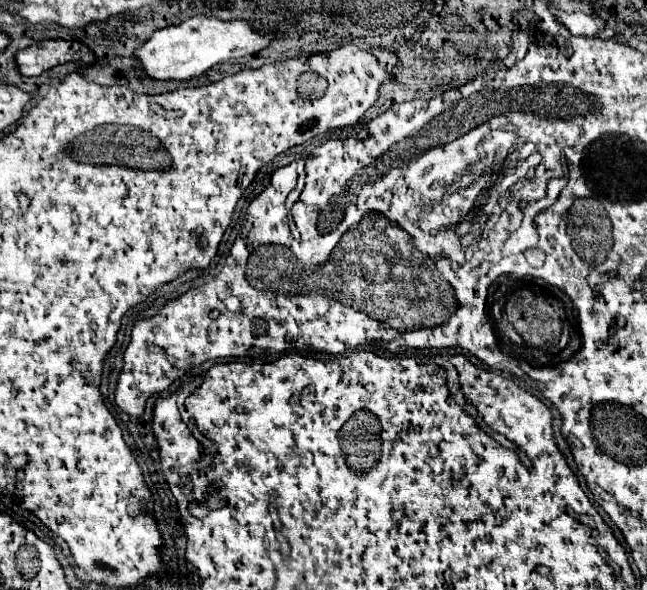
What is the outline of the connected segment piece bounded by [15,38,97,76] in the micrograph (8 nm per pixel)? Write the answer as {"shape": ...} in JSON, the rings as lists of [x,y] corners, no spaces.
{"shape":[[[61,38],[41,40],[21,50],[15,58],[17,58],[19,72],[25,76],[39,76],[41,72],[69,60],[81,60],[85,64],[93,64],[97,60],[95,52],[89,46],[71,40],[61,40]]]}

